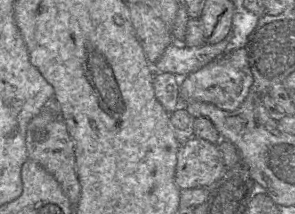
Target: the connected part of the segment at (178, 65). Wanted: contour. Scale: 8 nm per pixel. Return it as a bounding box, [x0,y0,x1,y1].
[152,30,231,77]

